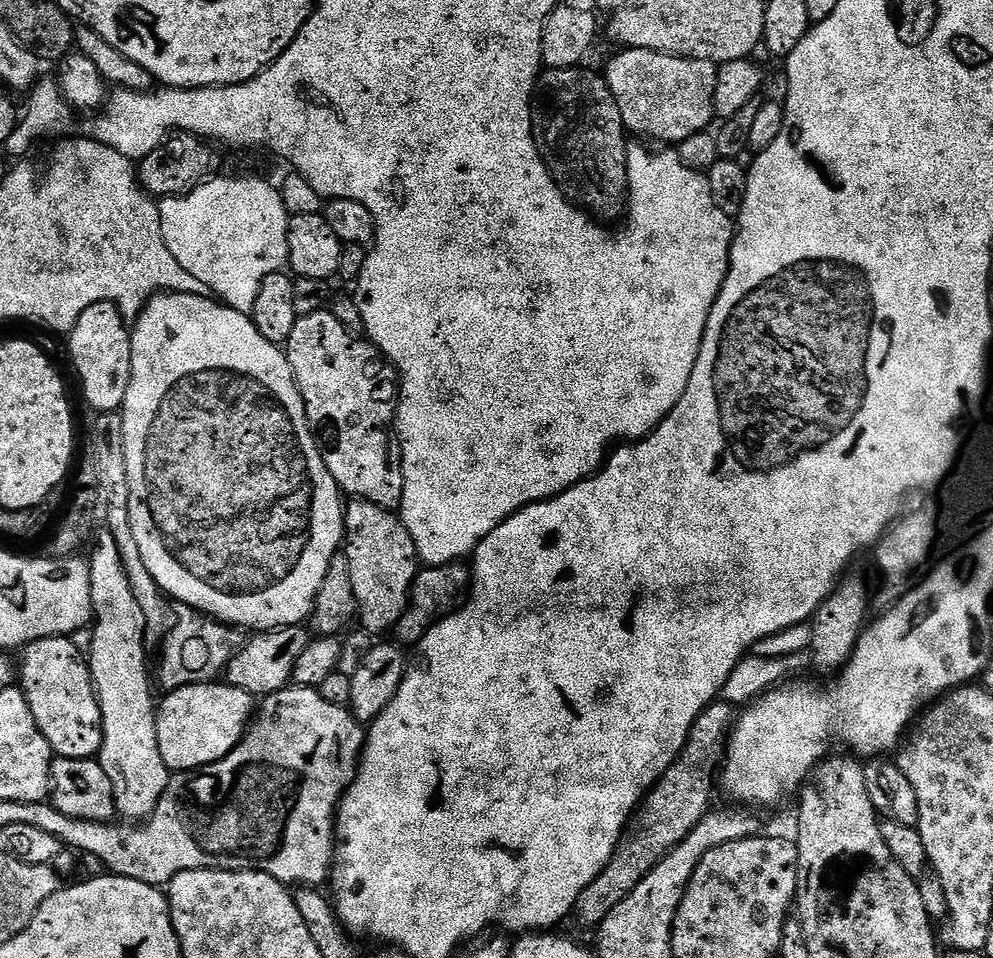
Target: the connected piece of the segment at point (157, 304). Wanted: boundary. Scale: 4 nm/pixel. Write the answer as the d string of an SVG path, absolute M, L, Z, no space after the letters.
M166 292L157 294L148 301L147 306L142 310L142 314L131 329L132 334L132 377L130 386L126 390L126 423L128 425L128 465L126 474L130 478L130 527L134 530L134 538L138 541L138 550L142 553L142 562L146 562L146 570L154 574L154 582L173 601L189 604L192 608L197 608L200 612L206 613L214 620L220 620L224 624L230 624L237 629L256 628L257 633L285 628L291 624L303 625L312 615L312 608L318 598L318 590L322 590L322 582L326 578L326 570L330 562L341 551L344 544L344 510L342 503L342 493L340 487L334 482L330 470L326 470L326 462L320 453L320 446L316 435L312 433L312 428L306 418L306 406L302 402L302 394L296 385L296 379L292 373L292 367L288 361L288 353L279 344L271 344L254 326L251 315L239 312L228 307L227 304L221 304L215 299L207 296L191 296L188 292Z

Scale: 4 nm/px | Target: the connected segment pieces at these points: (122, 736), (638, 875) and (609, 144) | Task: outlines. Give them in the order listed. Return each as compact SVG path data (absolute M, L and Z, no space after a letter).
M101 531L101 536L95 537L94 543L91 545L92 556L88 560L90 566L90 590L92 591L92 611L94 613L95 627L91 629L92 632L92 653L87 653L86 659L88 661L88 669L92 672L92 681L96 687L96 697L100 703L100 713L102 714L102 746L98 753L98 759L102 770L106 770L106 778L110 778L110 782L114 786L114 798L116 799L116 811L124 818L144 818L151 813L155 808L156 803L162 798L162 794L166 790L168 781L170 779L170 771L166 766L166 762L162 760L162 753L158 746L158 726L156 725L157 718L157 701L152 701L152 684L154 688L154 680L150 675L150 664L148 668L148 652L144 642L144 627L146 626L146 618L142 614L142 606L138 606L137 600L134 598L134 590L130 590L130 582L126 578L126 570L122 566L122 558L118 554L118 546L114 542L114 538L108 531Z
M713 702L698 714L694 726L688 735L686 746L680 752L680 756L662 774L662 778L656 781L656 785L648 790L648 795L640 801L637 809L632 814L632 819L624 827L624 833L620 836L620 842L616 845L616 852L610 858L610 862L594 878L582 894L578 894L578 902L574 909L575 915L580 915L584 924L599 926L650 874L650 870L664 855L692 832L700 819L710 811L712 800L712 779L717 779L721 771L726 755L726 737L730 731L730 725L734 720L733 705L723 702Z
M584 66L541 71L531 106L532 137L536 140L544 165L550 170L565 198L604 222L612 222L608 220L615 216L623 217L628 199L630 140L622 122L622 114L618 110L618 102L614 102L614 94L610 94L610 86L604 81L603 75L599 71L587 72Z

